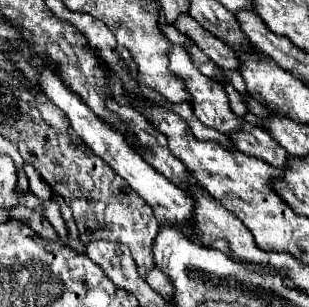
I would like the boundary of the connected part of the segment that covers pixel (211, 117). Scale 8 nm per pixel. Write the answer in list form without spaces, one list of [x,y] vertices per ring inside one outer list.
[[[174,44],[174,46],[172,46],[172,52],[170,52],[170,70],[176,72],[176,74],[186,82],[186,90],[188,90],[188,92],[192,94],[192,98],[194,98],[194,100],[192,100],[192,104],[194,104],[194,114],[196,114],[196,118],[198,118],[204,126],[214,128],[214,130],[218,130],[218,132],[222,132],[222,134],[234,134],[234,132],[238,132],[238,130],[242,128],[242,124],[244,124],[246,120],[244,120],[242,116],[236,116],[236,114],[232,112],[226,90],[224,90],[218,82],[210,80],[208,76],[200,74],[200,72],[194,68],[194,64],[192,64],[186,48],[180,46],[180,44]]]

